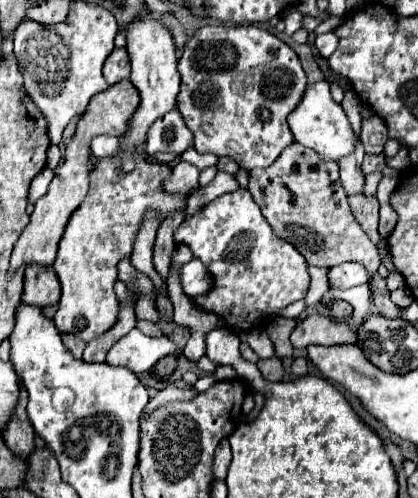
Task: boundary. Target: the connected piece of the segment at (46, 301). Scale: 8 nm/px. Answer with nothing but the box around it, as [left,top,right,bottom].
[23,267,61,307]

